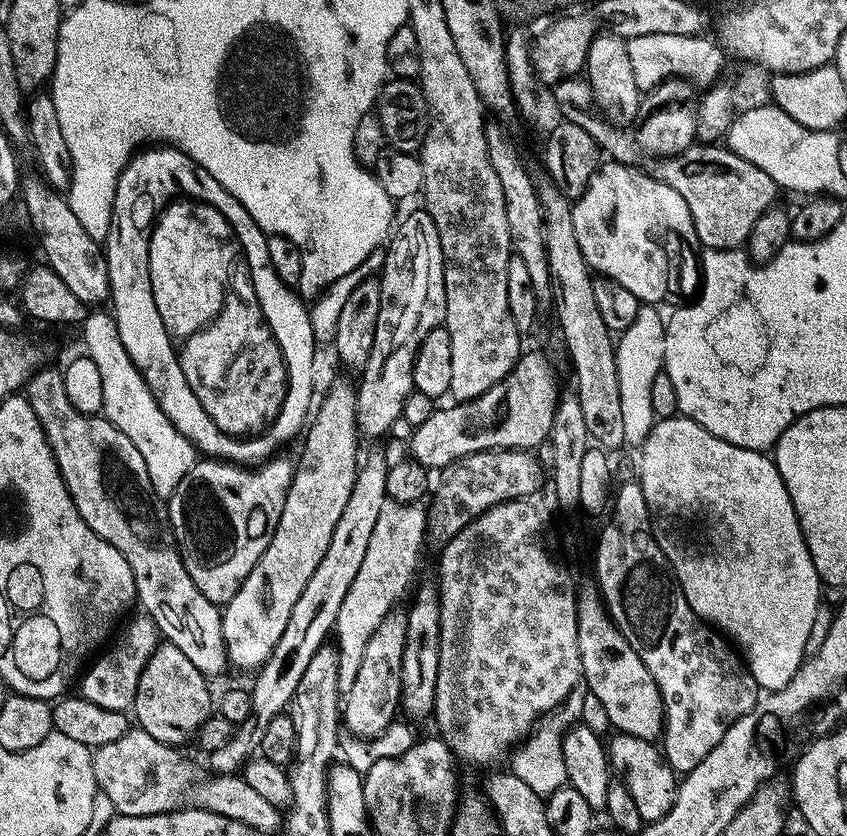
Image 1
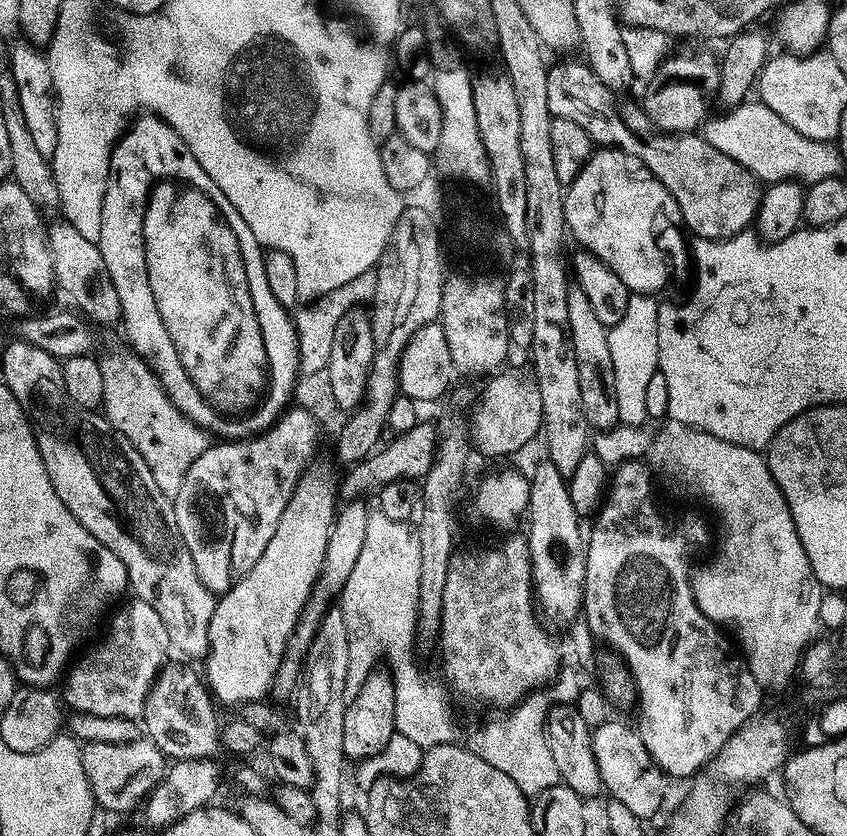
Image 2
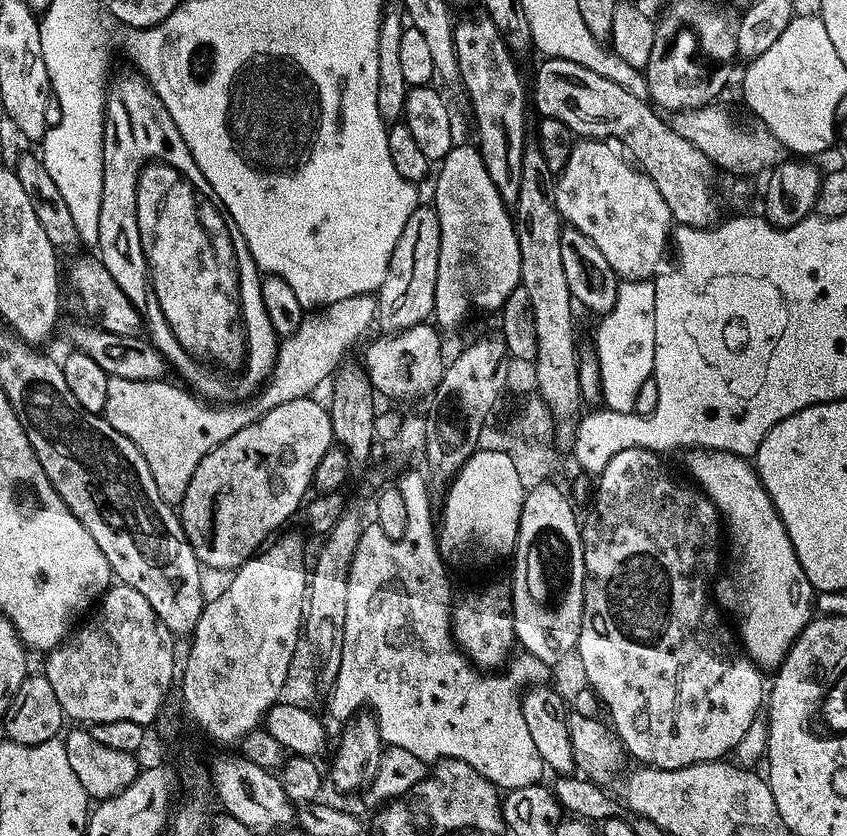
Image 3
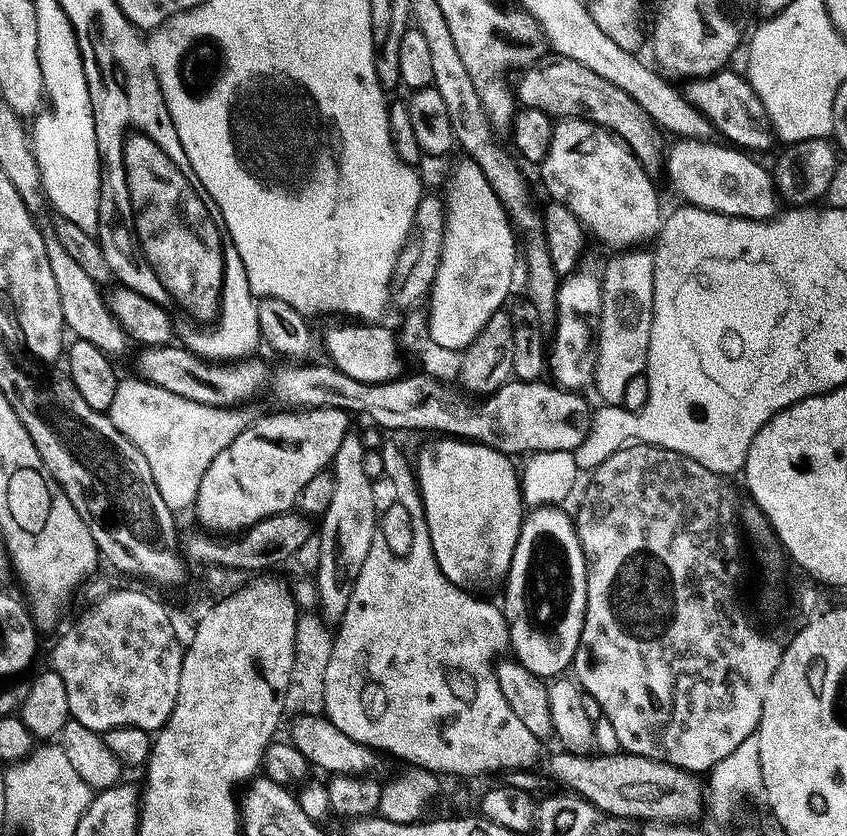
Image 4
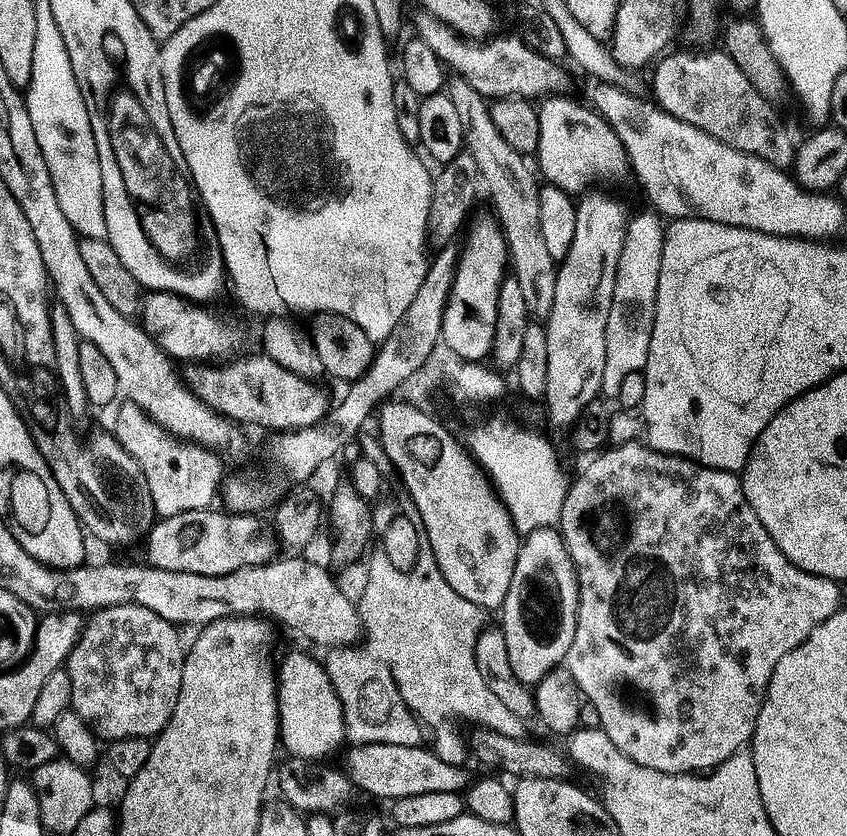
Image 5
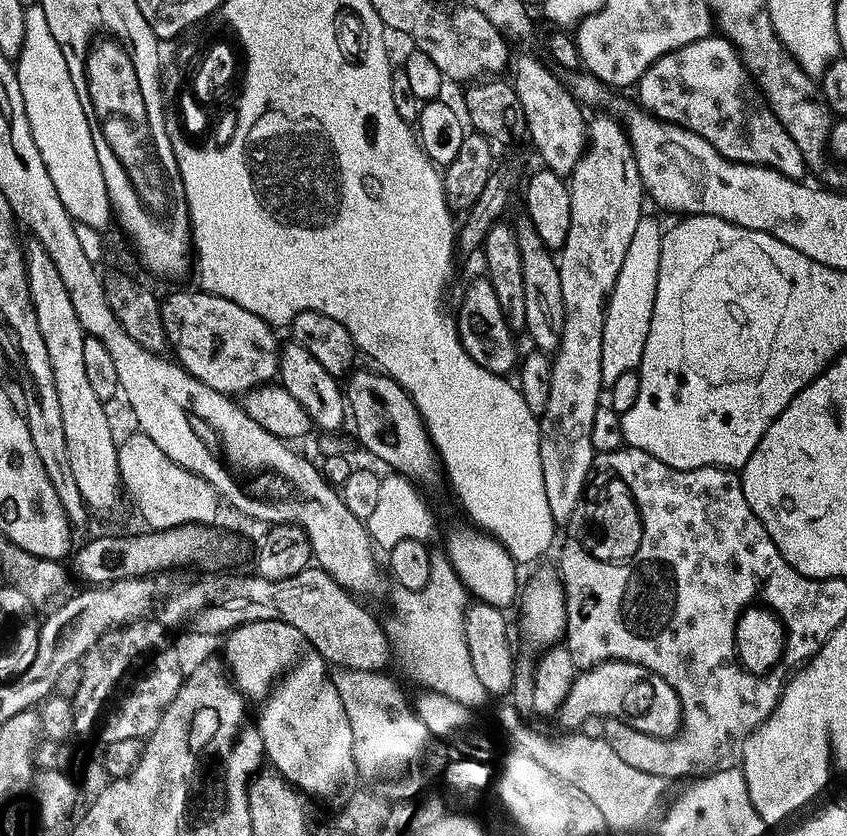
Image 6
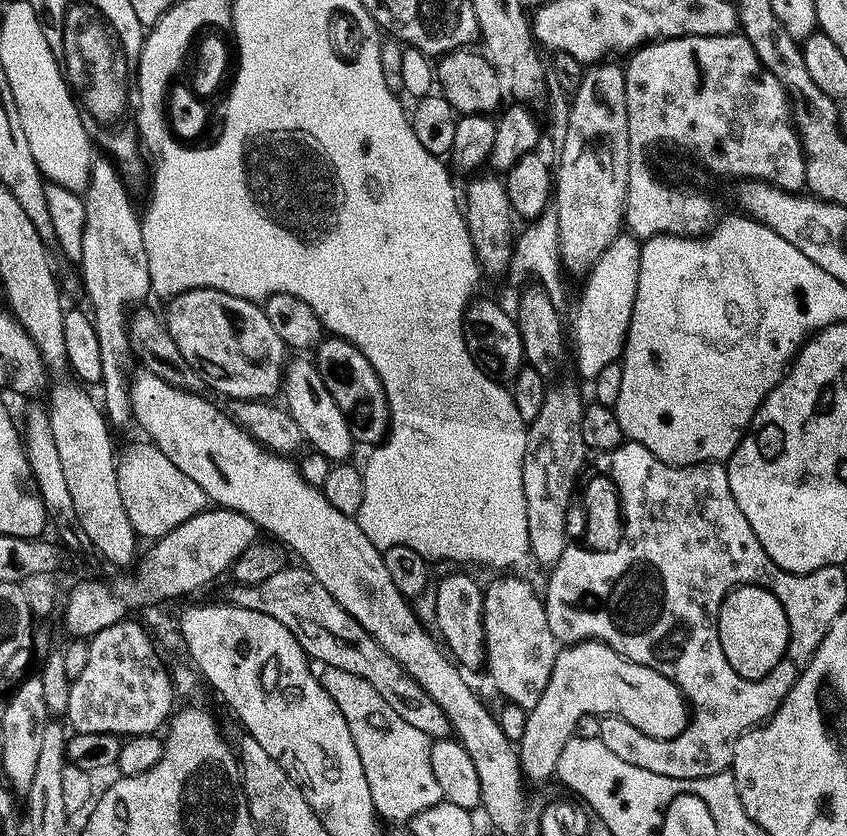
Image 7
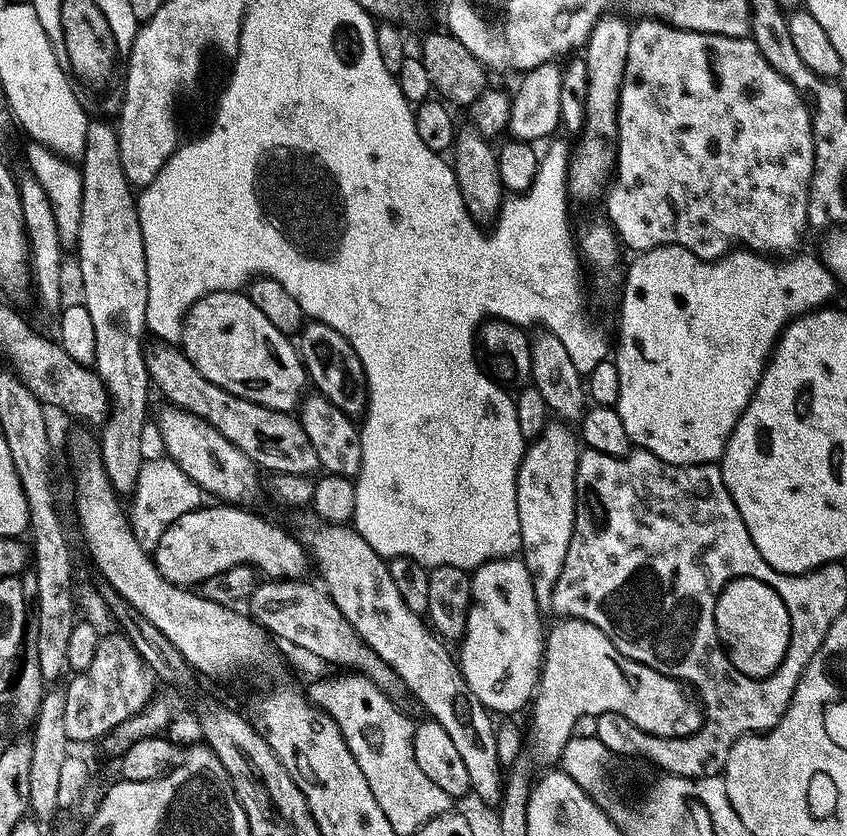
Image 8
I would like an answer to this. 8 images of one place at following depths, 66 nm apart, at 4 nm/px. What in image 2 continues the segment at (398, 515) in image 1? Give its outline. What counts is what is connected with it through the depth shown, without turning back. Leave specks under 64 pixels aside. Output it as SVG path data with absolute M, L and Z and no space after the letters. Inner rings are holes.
M379 514L373 515L369 522L365 549L342 595L344 621L350 632L350 674L346 692L355 698L377 671L379 664L376 663L385 656L396 685L397 733L427 750L455 744L458 737L449 689L439 679L423 676L416 665L422 558L417 533L410 529L408 524L390 522L390 518Z

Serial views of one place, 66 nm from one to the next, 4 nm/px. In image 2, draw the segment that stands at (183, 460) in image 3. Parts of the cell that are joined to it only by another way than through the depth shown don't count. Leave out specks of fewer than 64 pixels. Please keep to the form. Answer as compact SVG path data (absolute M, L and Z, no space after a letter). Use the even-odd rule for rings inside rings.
M112 352L100 360L102 379L106 382L102 412L116 430L135 446L138 454L142 454L146 466L150 466L150 474L154 474L154 482L158 482L158 490L175 498L192 464L202 458L210 447L210 436L178 411L172 399L165 394L160 380L143 360L128 356Z

